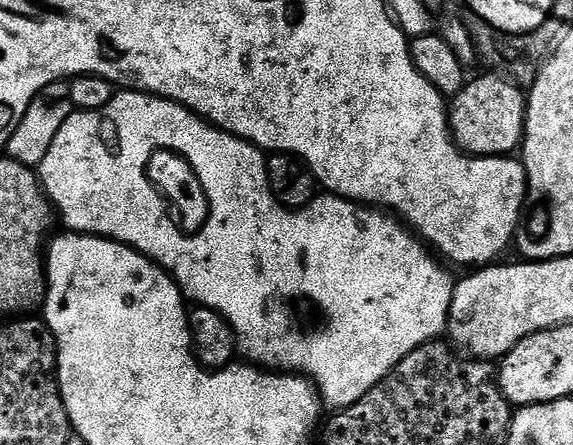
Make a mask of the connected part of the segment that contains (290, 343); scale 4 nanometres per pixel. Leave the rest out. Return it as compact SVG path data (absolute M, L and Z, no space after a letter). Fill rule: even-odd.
M120 90L117 91L115 95L113 95L112 101L110 101L110 103L108 103L106 106L102 106L102 110L90 110L89 112L73 111L72 116L66 118L66 122L62 124L61 130L59 130L58 134L55 135L53 142L50 144L50 148L46 150L46 156L42 159L42 162L38 167L38 175L40 178L40 186L44 190L44 195L48 197L53 209L55 209L55 211L58 213L59 219L60 216L62 219L64 219L65 225L63 227L67 229L67 231L83 234L86 236L102 236L105 240L116 240L120 244L125 244L128 248L133 248L133 250L136 252L141 252L141 254L143 254L146 259L152 260L154 263L156 263L156 265L159 266L159 268L164 269L164 271L167 272L173 280L175 280L176 285L180 287L181 292L184 293L185 297L187 297L187 299L191 301L193 305L199 306L201 308L209 308L210 310L214 310L222 318L226 318L226 322L232 328L232 333L236 336L237 349L239 349L239 351L242 353L242 356L244 352L243 359L245 361L251 362L253 365L259 366L265 370L283 370L285 373L299 374L311 380L312 383L316 385L316 391L320 393L321 401L323 401L327 407L329 404L329 406L332 407L332 410L349 408L351 404L361 400L361 398L363 398L363 396L366 395L366 393L368 393L369 390L375 386L375 384L382 382L382 378L386 374L390 374L390 370L394 370L394 366L398 366L398 362L402 362L402 358L406 358L406 354L410 354L418 346L435 341L437 337L439 337L436 335L438 335L439 332L441 335L441 333L443 333L447 327L449 304L452 301L452 289L454 287L454 276L451 276L451 274L448 272L444 272L445 265L443 263L440 263L441 265L436 264L437 257L433 255L433 253L429 251L429 249L425 247L425 245L421 243L421 241L417 239L417 237L413 235L413 233L409 231L409 229L405 227L405 225L401 223L399 219L397 219L397 217L383 210L361 206L353 202L353 200L344 200L341 198L341 196L334 196L331 194L317 195L311 200L309 204L306 205L305 208L298 208L293 210L291 208L284 207L283 204L280 204L278 201L276 201L276 196L272 192L271 186L268 184L268 162L265 153L261 151L261 149L257 148L256 145L251 144L248 140L243 140L242 138L233 136L231 132L225 132L223 128L216 128L212 124L209 124L207 120L203 120L201 116L196 115L195 112L191 112L191 110L186 106L182 106L173 100L167 100L161 96L150 96L146 92ZM160 149L176 152L177 155L184 158L186 163L188 163L188 167L190 169L191 175L194 177L195 183L196 180L198 183L200 183L200 188L202 191L204 191L205 198L208 199L208 205L206 205L208 217L206 218L205 225L201 228L196 228L195 231L193 231L193 236L183 236L183 234L180 233L178 229L176 229L178 224L177 221L170 215L170 208L167 208L167 206L164 205L164 200L159 196L161 193L158 191L157 186L152 184L148 179L148 163L150 162L151 156ZM298 294L312 296L313 309L318 310L319 315L322 317L322 327L320 333L318 333L316 336L307 336L305 338L305 336L303 336L300 332L296 332L296 328L292 328L292 320L290 317L288 317L288 306L283 304L281 299L287 298L288 296L297 296Z

